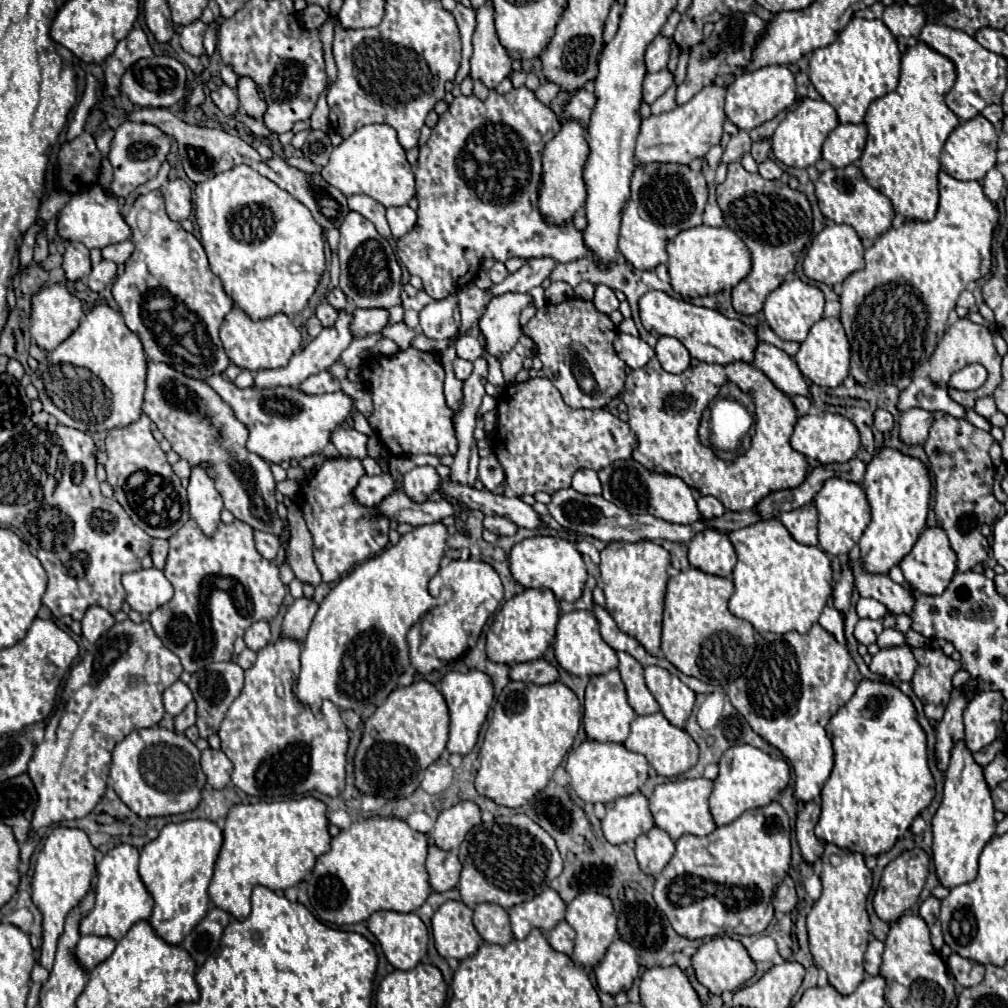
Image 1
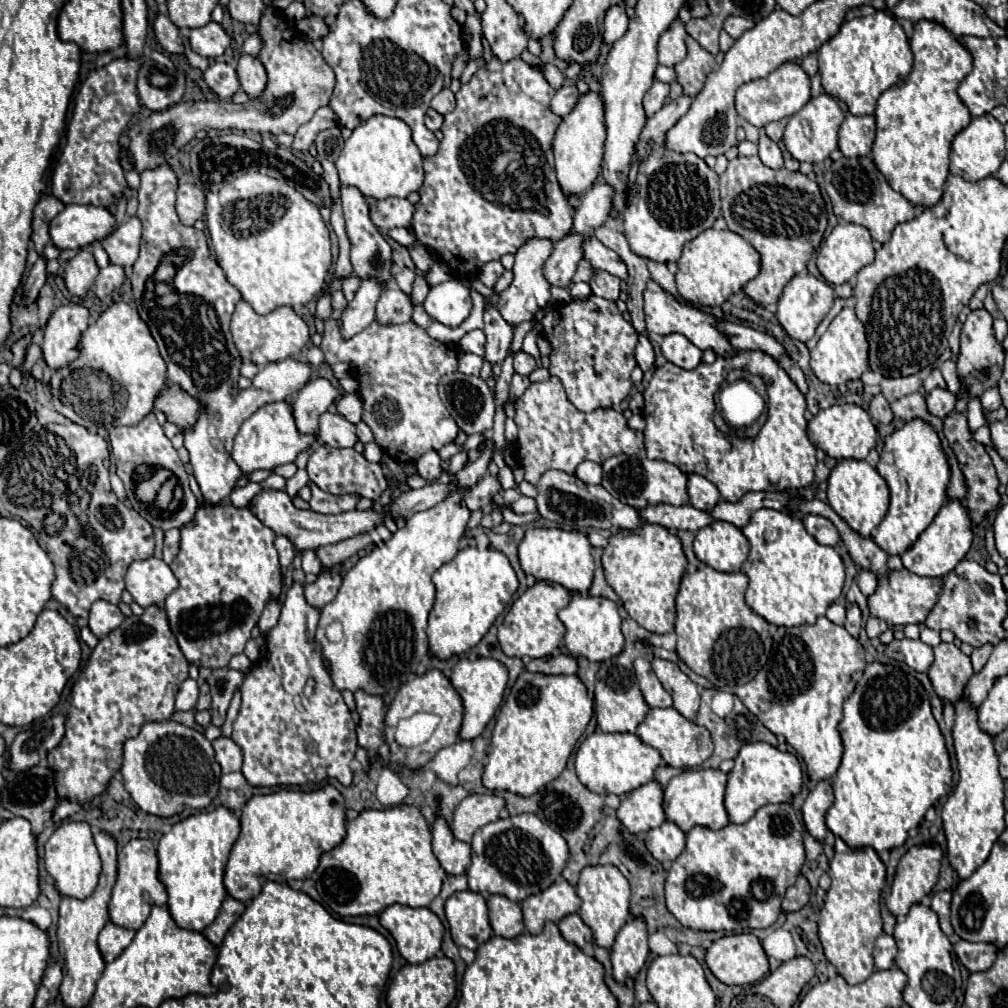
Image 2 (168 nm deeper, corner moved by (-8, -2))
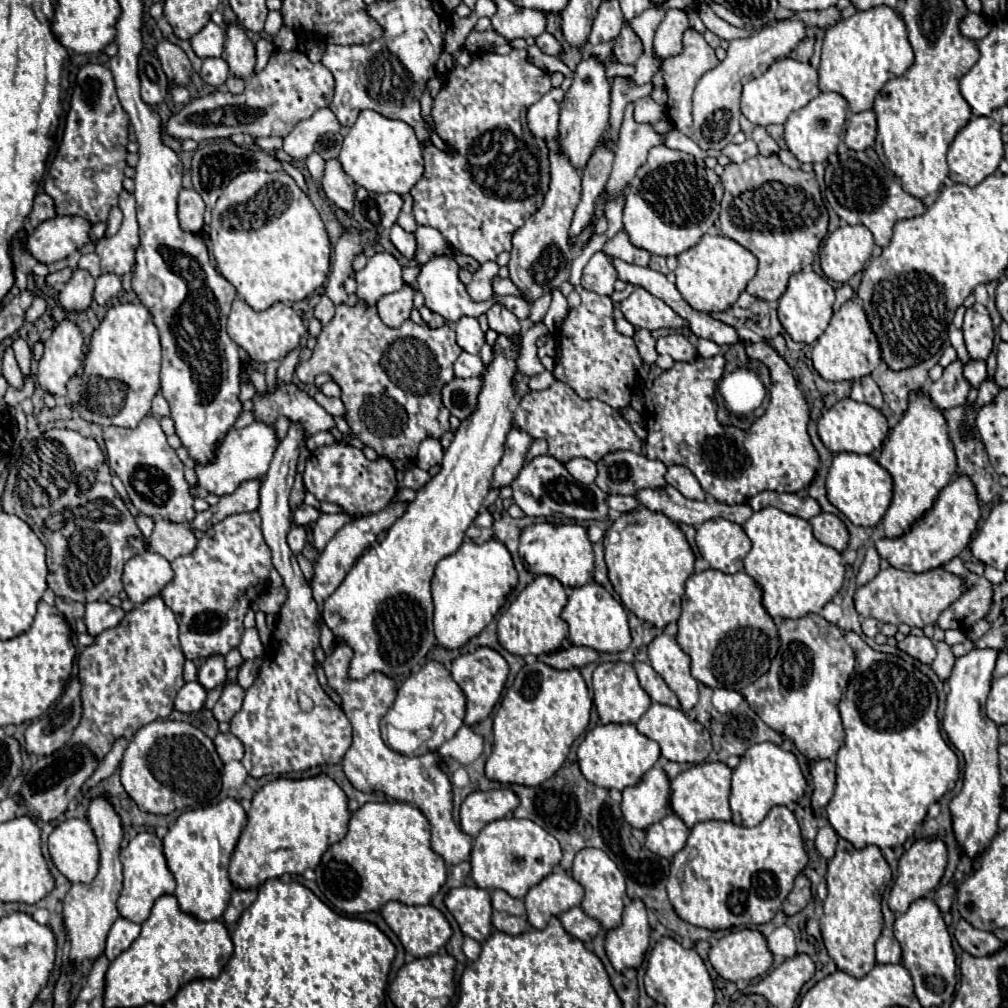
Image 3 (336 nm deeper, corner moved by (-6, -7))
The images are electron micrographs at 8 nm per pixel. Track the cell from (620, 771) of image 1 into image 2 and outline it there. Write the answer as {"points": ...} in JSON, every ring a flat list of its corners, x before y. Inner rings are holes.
{"points":[[596,730,580,744,576,752,576,774,588,790,600,796,608,796,608,794,622,796,650,782,660,760,662,760,660,754,652,746,642,744,636,734,628,734,628,732,604,734]]}

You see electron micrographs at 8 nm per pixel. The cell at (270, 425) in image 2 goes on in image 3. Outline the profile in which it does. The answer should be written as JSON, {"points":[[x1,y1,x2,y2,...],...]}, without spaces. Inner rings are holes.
{"points":[[252,423,244,429,232,429,222,439,222,445,218,445,218,453,214,453,214,461,210,461,210,465,194,465,198,481,196,485,190,485,192,497,206,499,212,493,222,497,226,493,232,493,242,481,262,477,272,461,276,445,276,431,266,423]]}

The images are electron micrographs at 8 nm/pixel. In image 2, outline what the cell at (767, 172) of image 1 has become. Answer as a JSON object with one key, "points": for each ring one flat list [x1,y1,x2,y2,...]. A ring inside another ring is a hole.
{"points":[[762,134,762,136,760,136,758,148,760,148,758,156,760,156,760,160,764,162,764,166,768,166,768,168,782,168,782,166,784,166,782,152,780,152,778,144,776,144,776,142,772,142,766,134]]}

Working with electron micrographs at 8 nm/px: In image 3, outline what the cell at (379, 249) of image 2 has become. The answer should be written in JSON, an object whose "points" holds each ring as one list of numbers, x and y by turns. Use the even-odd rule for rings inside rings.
{"points":[[328,159,324,165,324,177,322,177,322,189,326,197,340,209,352,211,354,207,354,193,356,193,356,183,352,181,350,175,342,169,338,159]]}

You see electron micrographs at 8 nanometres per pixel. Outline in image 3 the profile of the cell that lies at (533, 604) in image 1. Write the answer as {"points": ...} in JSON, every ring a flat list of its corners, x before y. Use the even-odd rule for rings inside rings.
{"points":[[538,575,526,589,520,591,516,601,498,619,498,641,514,655,542,655,562,647,568,637,568,625,560,617,566,605,566,587,550,575]]}

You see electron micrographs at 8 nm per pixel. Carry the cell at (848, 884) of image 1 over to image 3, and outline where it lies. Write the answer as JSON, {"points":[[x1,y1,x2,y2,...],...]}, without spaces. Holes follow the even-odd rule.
{"points":[[846,839,838,841,836,855,828,861,828,897,820,917,820,931,830,959,838,965,840,971,852,977,860,979,876,965,874,943,884,927,880,901,890,879,890,867,876,845,856,849]]}

